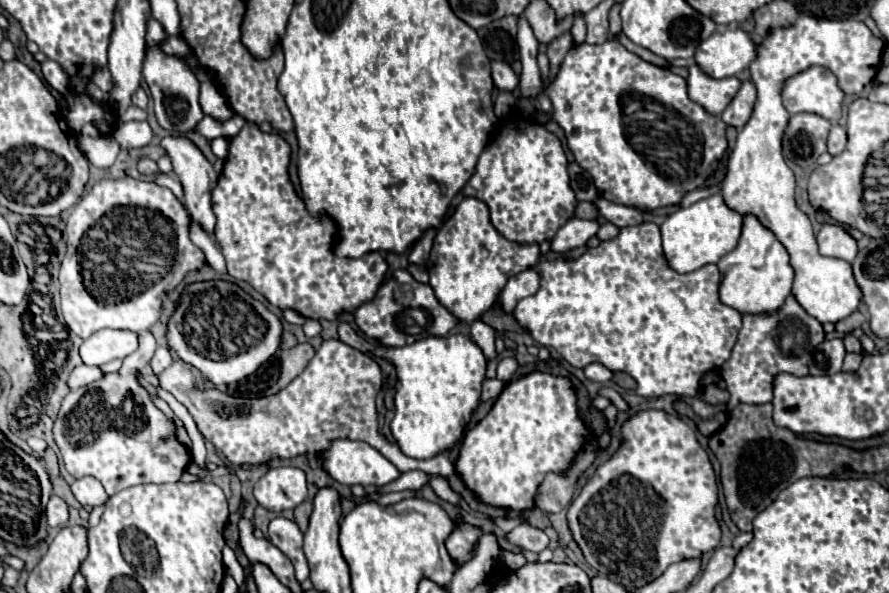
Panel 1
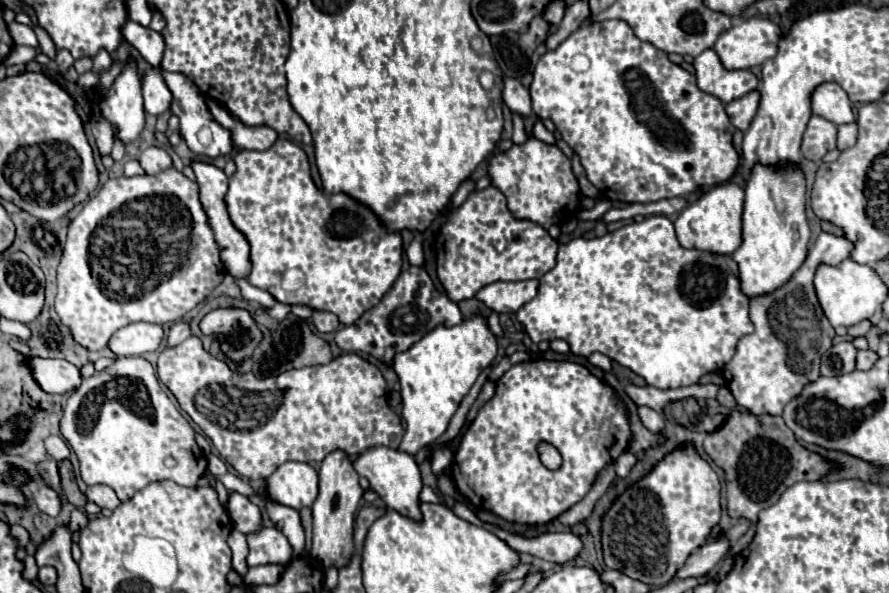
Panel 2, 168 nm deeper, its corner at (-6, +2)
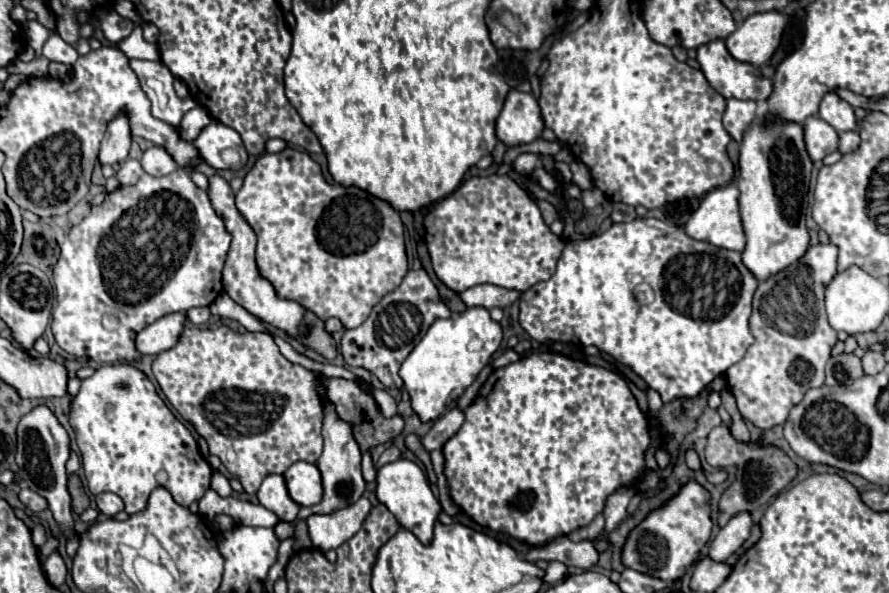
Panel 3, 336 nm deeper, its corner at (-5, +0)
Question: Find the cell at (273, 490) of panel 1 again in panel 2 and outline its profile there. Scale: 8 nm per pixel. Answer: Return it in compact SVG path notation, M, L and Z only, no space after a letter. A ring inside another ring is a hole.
M290 461L280 465L266 481L264 481L264 491L266 495L286 507L292 507L296 511L300 511L302 507L310 507L318 495L318 473L312 465L308 463L298 463L298 461Z

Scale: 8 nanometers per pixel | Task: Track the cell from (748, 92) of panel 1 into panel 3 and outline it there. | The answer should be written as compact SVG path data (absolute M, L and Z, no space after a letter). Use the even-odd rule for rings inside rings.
M727 99L727 109L723 115L725 131L741 143L745 129L755 121L755 101L741 101L741 99Z

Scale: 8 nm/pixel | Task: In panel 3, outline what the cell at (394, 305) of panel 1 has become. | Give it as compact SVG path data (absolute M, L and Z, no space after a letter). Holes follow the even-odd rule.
M409 271L401 285L387 293L371 311L365 323L355 329L347 329L341 339L341 355L347 365L363 367L371 371L387 389L401 389L403 379L399 377L399 367L405 357L413 351L413 345L423 339L429 325L435 319L447 319L451 313L447 305L441 301L437 287L429 279L429 275L419 271Z

